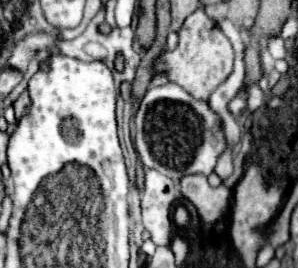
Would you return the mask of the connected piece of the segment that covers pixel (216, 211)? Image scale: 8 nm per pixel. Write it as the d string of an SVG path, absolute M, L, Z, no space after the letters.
M184 175L180 179L182 197L186 197L198 209L204 227L210 229L226 211L232 191L228 187L210 187L206 175Z

